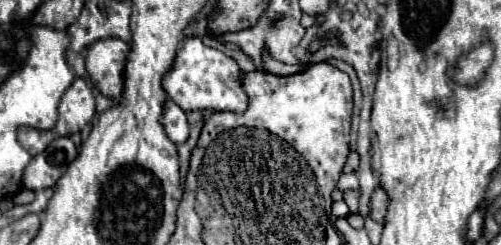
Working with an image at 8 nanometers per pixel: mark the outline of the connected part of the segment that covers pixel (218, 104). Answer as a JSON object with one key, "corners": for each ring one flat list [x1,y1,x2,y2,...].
{"corners":[[185,38,177,46,175,62,163,76,163,90,185,112,189,110,229,110,245,112,247,96,239,82,241,70,223,52,205,46,199,38]]}

